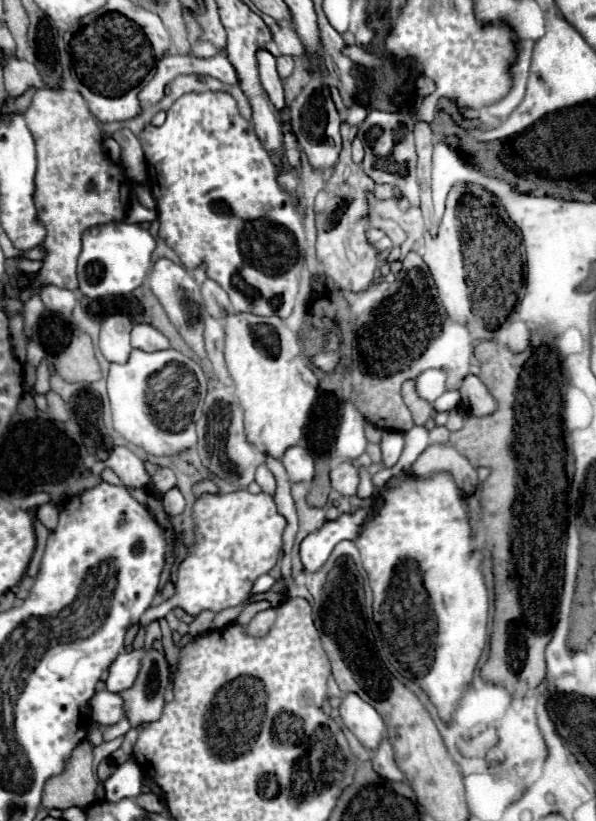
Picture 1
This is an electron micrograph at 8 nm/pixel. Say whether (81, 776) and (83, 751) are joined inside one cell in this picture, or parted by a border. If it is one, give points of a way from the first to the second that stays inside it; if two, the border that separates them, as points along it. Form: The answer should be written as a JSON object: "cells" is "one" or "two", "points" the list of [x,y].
{"cells":"one","points":[[81,764]]}

